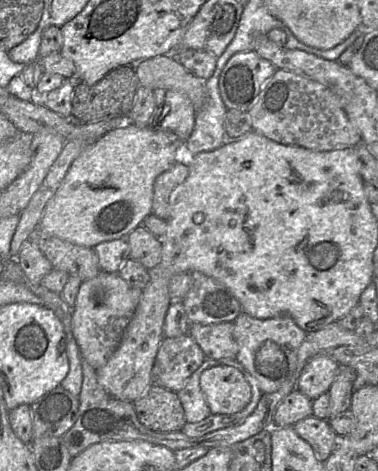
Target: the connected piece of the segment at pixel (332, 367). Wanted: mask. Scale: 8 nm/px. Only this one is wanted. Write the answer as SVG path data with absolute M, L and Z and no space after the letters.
M319 354L312 357L302 369L297 389L312 401L327 393L340 364L329 356Z

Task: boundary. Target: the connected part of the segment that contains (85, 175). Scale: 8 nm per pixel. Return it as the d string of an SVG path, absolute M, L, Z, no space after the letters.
M134 124L87 143L47 201L37 229L85 247L127 236L151 213L154 181L181 158L184 144L172 132Z

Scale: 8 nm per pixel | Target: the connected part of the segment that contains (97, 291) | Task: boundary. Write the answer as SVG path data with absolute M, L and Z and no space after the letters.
M100 271L95 277L81 283L72 309L72 333L82 358L95 370L104 366L118 347L125 328L138 305L141 293L141 288L130 286L117 272Z

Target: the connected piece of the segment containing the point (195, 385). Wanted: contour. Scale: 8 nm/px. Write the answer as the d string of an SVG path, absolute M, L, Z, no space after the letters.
M236 356L234 358L219 360L206 358L192 373L185 386L176 392L182 404L186 422L199 422L212 414L200 388L200 376L206 369L219 365L232 366L237 368L241 373L242 371L248 372L248 370L237 361Z

